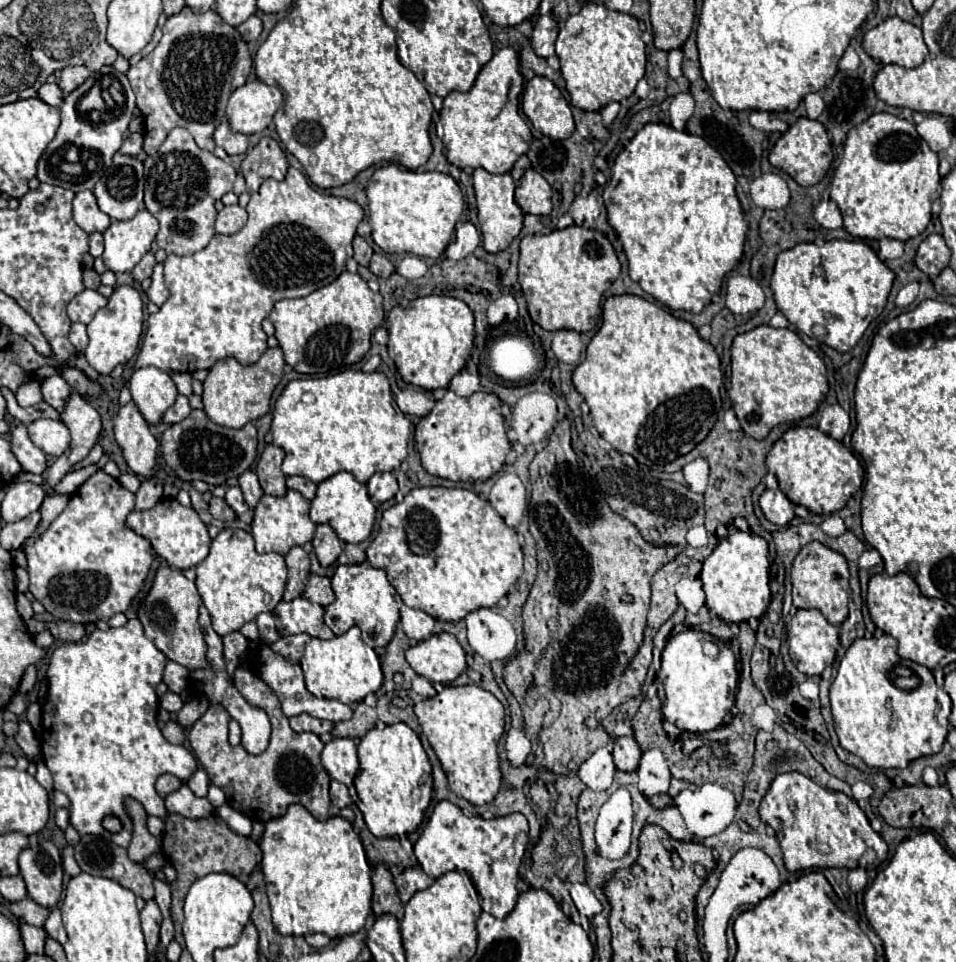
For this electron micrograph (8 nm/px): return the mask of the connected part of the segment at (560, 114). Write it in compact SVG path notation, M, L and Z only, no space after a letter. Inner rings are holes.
M535 76L527 82L521 108L531 124L549 138L565 140L575 130L567 100L559 92L559 88L545 76Z

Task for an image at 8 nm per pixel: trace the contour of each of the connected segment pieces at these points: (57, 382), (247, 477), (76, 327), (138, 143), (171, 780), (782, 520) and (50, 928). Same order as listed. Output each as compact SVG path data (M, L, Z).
M49 376L41 382L43 400L49 402L55 410L61 410L63 400L71 394L71 386L61 376Z
M247 470L247 472L243 472L243 474L239 476L239 488L241 488L241 492L243 492L245 502L249 504L249 508L253 508L253 506L259 502L259 498L263 496L263 490L261 490L261 486L259 486L257 474L251 472L251 470Z
M73 324L71 326L71 332L69 332L69 340L71 340L71 344L77 348L77 350L85 350L85 346L87 346L87 326L85 324Z
M131 134L129 138L125 138L123 146L121 146L121 154L129 154L129 156L139 156L143 152L143 134Z
M163 774L163 776L157 780L157 792L159 792L161 796L167 796L167 794L179 790L181 786L183 786L183 782L181 782L177 776L173 776L173 774Z
M765 490L759 498L759 506L765 518L777 526L787 526L793 514L793 502L781 490Z
M53 908L53 910L51 910L51 914L49 914L47 920L45 920L45 926L43 926L43 928L45 928L45 932L49 934L50 938L57 940L60 944L63 945L67 941L67 933L59 908Z

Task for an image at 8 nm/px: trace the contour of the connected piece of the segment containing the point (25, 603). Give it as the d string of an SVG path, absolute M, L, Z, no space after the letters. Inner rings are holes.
M17 592L17 612L23 620L29 620L33 616L33 608L31 608L31 602L25 598L25 594Z

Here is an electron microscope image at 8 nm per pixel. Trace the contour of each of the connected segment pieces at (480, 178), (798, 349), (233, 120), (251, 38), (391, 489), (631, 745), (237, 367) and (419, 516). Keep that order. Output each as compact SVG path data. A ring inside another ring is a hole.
M477 168L473 171L473 187L475 194L477 194L477 214L479 214L481 234L483 234L483 248L493 254L501 252L511 244L511 240L523 228L523 212L513 198L515 182L513 182L511 174L495 176L483 168Z
M763 324L735 336L731 346L731 372L729 398L733 402L733 410L743 432L757 440L765 438L771 428L781 422L811 416L829 390L825 362L799 338L797 332L789 328Z
M249 80L241 88L237 88L227 104L227 116L231 130L241 134L263 132L273 114L283 104L283 94L277 86L267 86L261 80Z
M249 16L243 24L237 26L237 30L241 32L241 36L243 36L245 42L255 42L259 38L261 30L263 30L263 22L257 16Z
M381 472L381 474L371 476L371 480L367 482L367 488L369 488L371 500L375 504L381 504L397 494L397 480L391 472Z
M633 736L617 738L615 746L613 746L613 758L615 758L617 770L623 770L623 772L637 770L639 760L641 760L641 750L639 750L635 738Z
M279 346L267 348L263 356L249 366L243 366L235 358L219 360L211 370L207 380L203 382L203 404L205 412L213 422L227 428L241 428L251 420L257 420L269 412L269 402L275 386L283 376L283 350Z
M415 488L403 502L383 512L379 532L367 548L367 562L383 568L389 582L409 608L419 608L437 620L457 622L469 612L495 606L523 574L523 552L517 534L485 498L463 488Z

